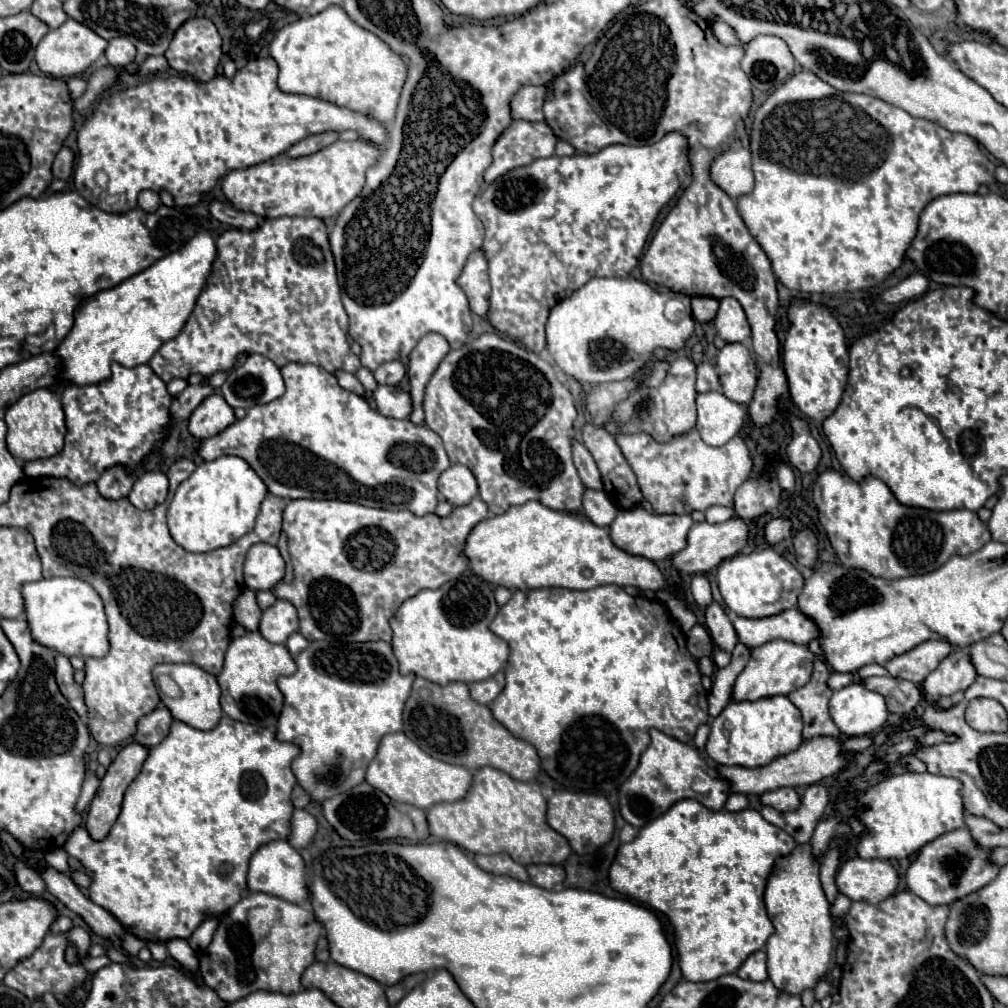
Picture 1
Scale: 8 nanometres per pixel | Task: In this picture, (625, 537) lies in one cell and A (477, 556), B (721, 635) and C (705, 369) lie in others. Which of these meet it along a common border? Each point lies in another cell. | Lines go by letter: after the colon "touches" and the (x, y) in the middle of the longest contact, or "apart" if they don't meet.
A: touches (626, 551)
B: apart
C: apart

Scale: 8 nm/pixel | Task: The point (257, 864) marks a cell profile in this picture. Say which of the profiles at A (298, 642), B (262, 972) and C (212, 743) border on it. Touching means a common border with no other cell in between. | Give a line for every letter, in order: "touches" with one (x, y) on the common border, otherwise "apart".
A: apart
B: touches (276, 896)
C: touches (253, 854)

